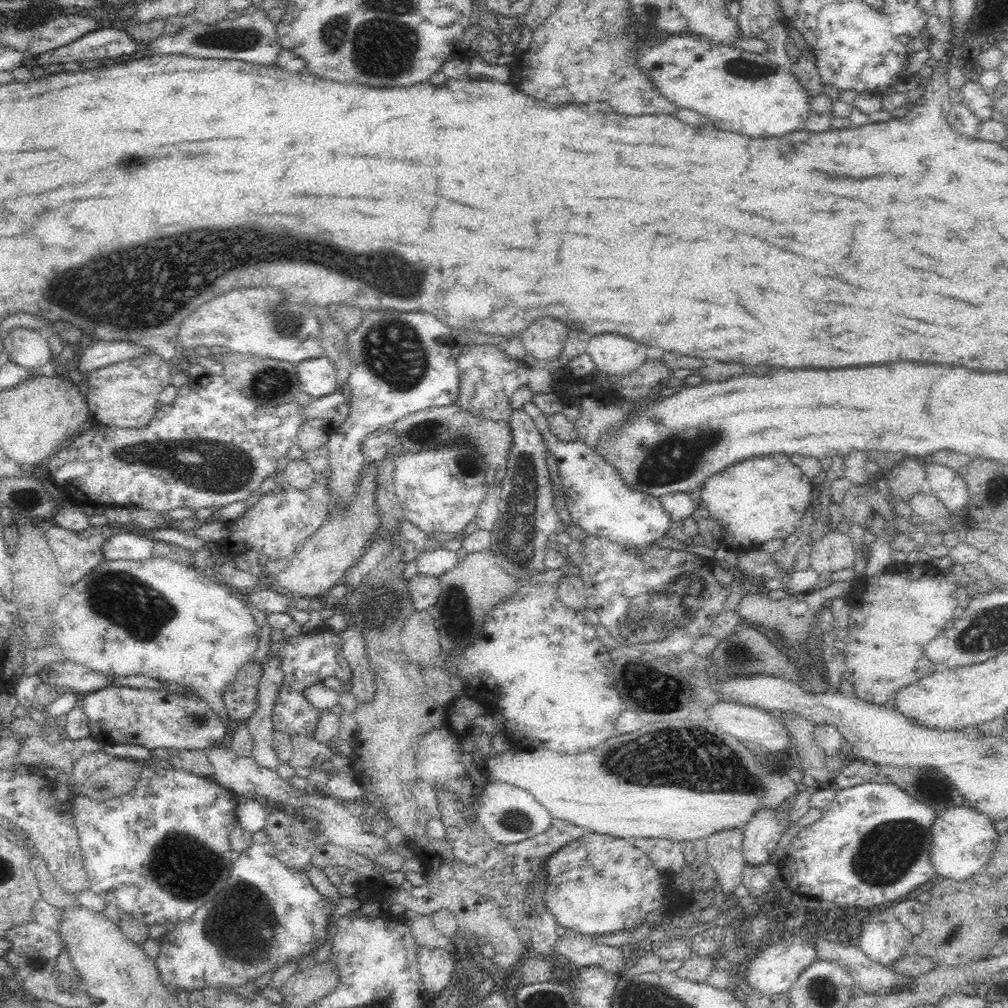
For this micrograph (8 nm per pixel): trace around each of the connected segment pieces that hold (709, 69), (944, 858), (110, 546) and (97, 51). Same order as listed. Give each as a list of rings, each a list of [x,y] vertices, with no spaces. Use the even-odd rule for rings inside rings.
[[[667,34],[664,38],[648,41],[648,44],[640,48],[638,64],[662,96],[672,100],[678,108],[696,110],[698,114],[706,116],[708,122],[722,130],[744,132],[752,138],[784,136],[794,130],[804,130],[804,122],[811,111],[808,103],[812,96],[806,94],[800,81],[788,68],[772,68],[761,55],[704,40],[696,34]]]
[[[964,804],[964,806],[946,808],[936,816],[932,824],[930,860],[937,878],[940,876],[938,879],[963,881],[980,872],[980,868],[990,860],[1000,838],[1000,834],[994,829],[992,819],[978,812],[976,808],[968,808],[968,806]]]
[[[123,528],[103,544],[103,555],[106,561],[145,561],[153,557],[154,543],[145,533]]]
[[[118,25],[104,26],[101,29],[89,32],[60,48],[46,50],[42,54],[27,55],[30,68],[34,66],[48,66],[64,64],[64,62],[78,62],[78,60],[104,60],[120,58],[120,56],[138,52],[140,45],[134,41],[123,28]]]

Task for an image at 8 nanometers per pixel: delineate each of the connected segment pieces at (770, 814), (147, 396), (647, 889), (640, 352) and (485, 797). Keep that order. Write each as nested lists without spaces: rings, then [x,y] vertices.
[[[790,806],[770,809],[762,807],[750,817],[743,829],[742,854],[744,864],[761,865],[769,862],[770,853],[776,848],[784,832],[794,824],[788,819]]]
[[[143,355],[96,368],[88,375],[87,405],[91,421],[112,428],[144,428],[150,425],[160,407],[159,394],[172,385],[175,363],[164,361],[159,355]]]
[[[586,834],[570,844],[562,846],[554,854],[548,856],[546,860],[546,890],[544,899],[548,911],[558,921],[560,926],[564,926],[569,934],[581,934],[589,936],[604,936],[604,934],[614,934],[622,930],[632,930],[638,928],[640,924],[646,924],[646,918],[654,910],[667,911],[669,901],[676,896],[681,902],[683,909],[686,908],[685,897],[677,895],[677,890],[673,886],[672,876],[666,876],[660,872],[654,862],[648,858],[646,852],[637,847],[630,846],[626,840],[604,836],[604,834]]]
[[[602,334],[590,340],[588,354],[594,366],[604,374],[630,374],[648,360],[650,348],[624,336]]]
[[[503,782],[487,783],[476,799],[479,804],[477,820],[496,843],[507,845],[528,840],[546,832],[554,820],[549,812],[533,799],[532,794]]]

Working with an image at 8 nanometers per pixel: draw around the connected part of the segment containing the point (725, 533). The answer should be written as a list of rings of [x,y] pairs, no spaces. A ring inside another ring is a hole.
[[[758,456],[716,472],[703,482],[697,494],[720,524],[725,547],[737,552],[760,548],[774,538],[787,539],[799,526],[813,488],[811,479],[790,464],[788,456]]]

